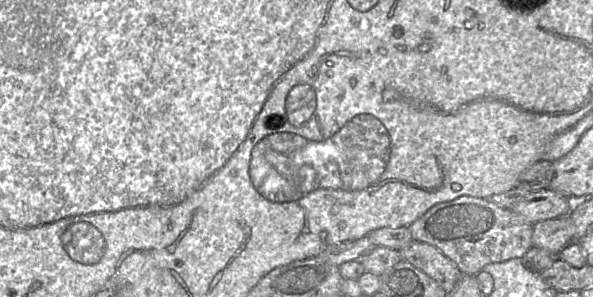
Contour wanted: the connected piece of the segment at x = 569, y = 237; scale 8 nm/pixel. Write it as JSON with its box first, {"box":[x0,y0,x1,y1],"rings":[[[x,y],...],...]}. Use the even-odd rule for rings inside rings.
{"box":[533,216,575,256],"rings":[[[568,216],[543,220],[533,224],[533,246],[545,249],[554,256],[574,241],[575,226]]]}

